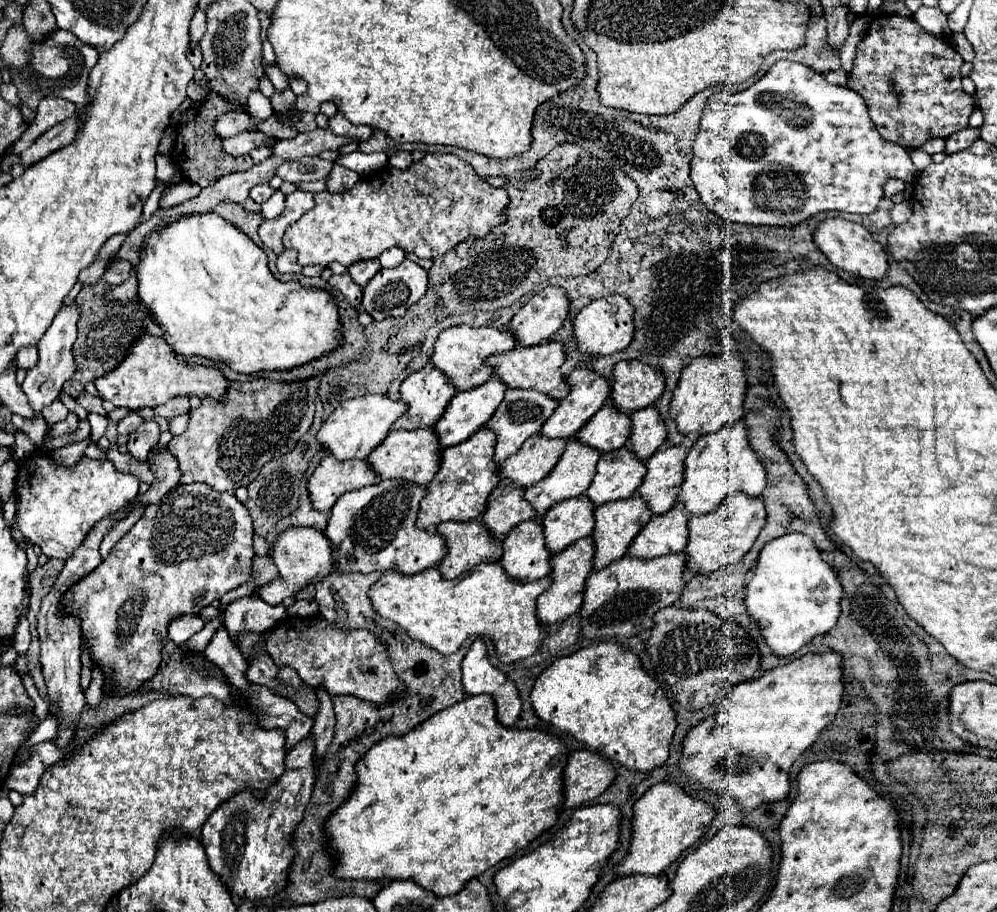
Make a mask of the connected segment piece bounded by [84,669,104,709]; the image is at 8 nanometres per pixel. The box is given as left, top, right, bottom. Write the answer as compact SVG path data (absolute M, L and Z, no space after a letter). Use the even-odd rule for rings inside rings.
M96 669L94 671L94 679L92 679L92 683L90 683L90 687L88 687L88 691L84 693L86 695L86 701L88 701L88 707L90 709L98 709L98 705L100 705L100 701L102 701L102 677L100 677L100 671Z

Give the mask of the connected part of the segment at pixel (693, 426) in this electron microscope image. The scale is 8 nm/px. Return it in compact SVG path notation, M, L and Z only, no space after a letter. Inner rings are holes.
M730 353L726 357L700 355L692 359L688 367L684 367L670 403L670 415L676 421L678 431L684 435L714 433L720 427L742 419L746 389L748 381L744 373L744 361L736 353Z

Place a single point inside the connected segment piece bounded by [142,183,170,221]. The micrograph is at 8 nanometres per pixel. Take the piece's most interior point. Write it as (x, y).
(151, 205)

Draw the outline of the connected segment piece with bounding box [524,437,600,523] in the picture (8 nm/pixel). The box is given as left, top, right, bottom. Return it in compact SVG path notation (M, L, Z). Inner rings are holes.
M576 437L566 439L566 449L564 449L560 461L556 463L556 467L554 467L542 481L538 481L536 485L530 485L530 487L526 489L526 493L524 493L526 501L530 501L532 507L536 509L536 513L538 513L538 517L536 517L538 523L542 521L544 513L548 511L548 507L552 507L552 505L556 505L558 501L564 501L564 499L568 499L568 497L578 497L580 493L584 493L584 491L590 487L592 477L594 477L594 473L596 473L598 457L600 457L600 453L598 453L596 449L592 449L592 447L584 445L584 443L580 443Z

